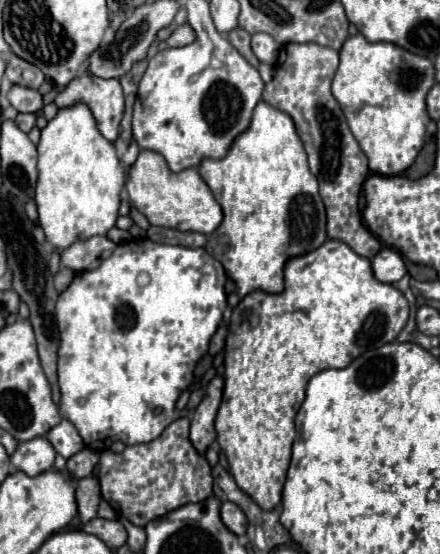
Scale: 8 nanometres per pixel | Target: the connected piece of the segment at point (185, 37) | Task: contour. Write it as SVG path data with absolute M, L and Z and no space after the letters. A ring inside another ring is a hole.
M181 24L171 30L171 36L167 38L167 46L187 46L193 40L195 40L193 28L189 24Z

